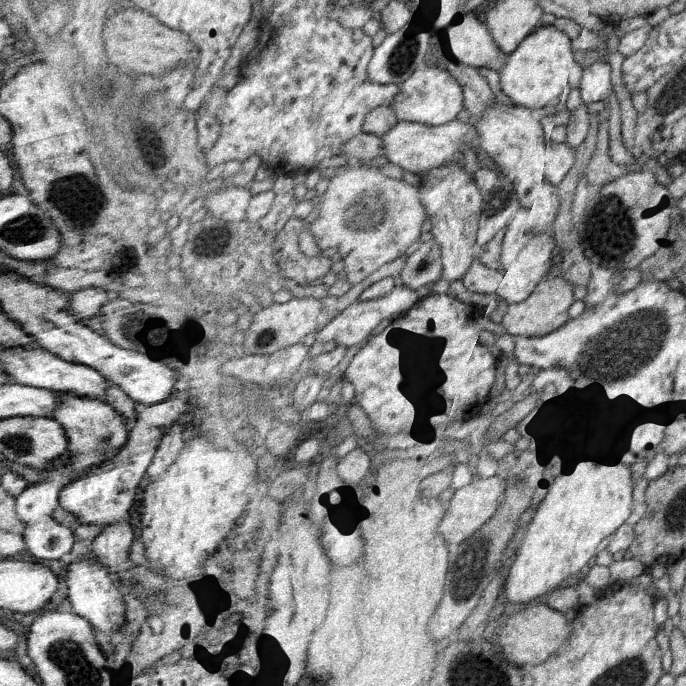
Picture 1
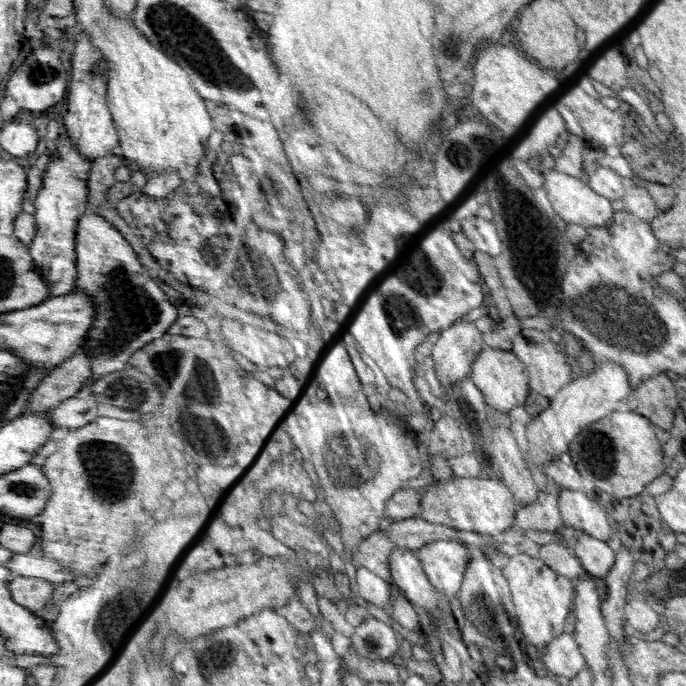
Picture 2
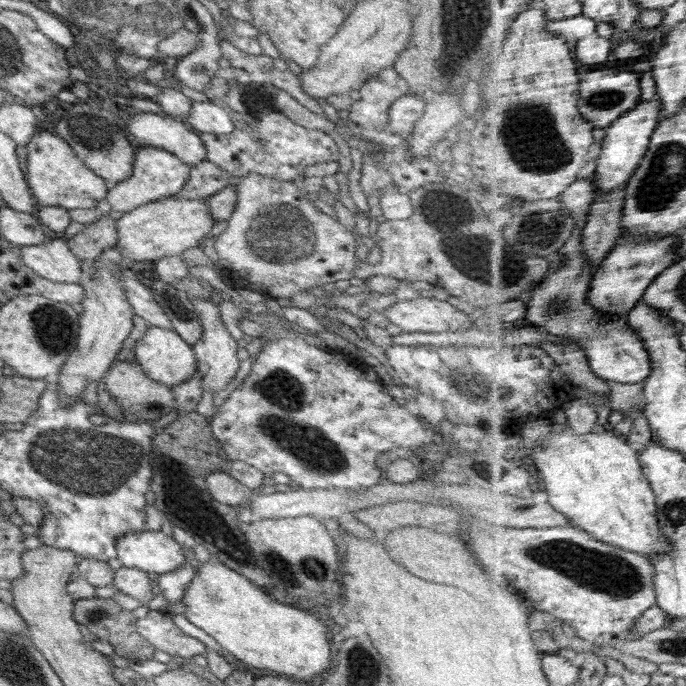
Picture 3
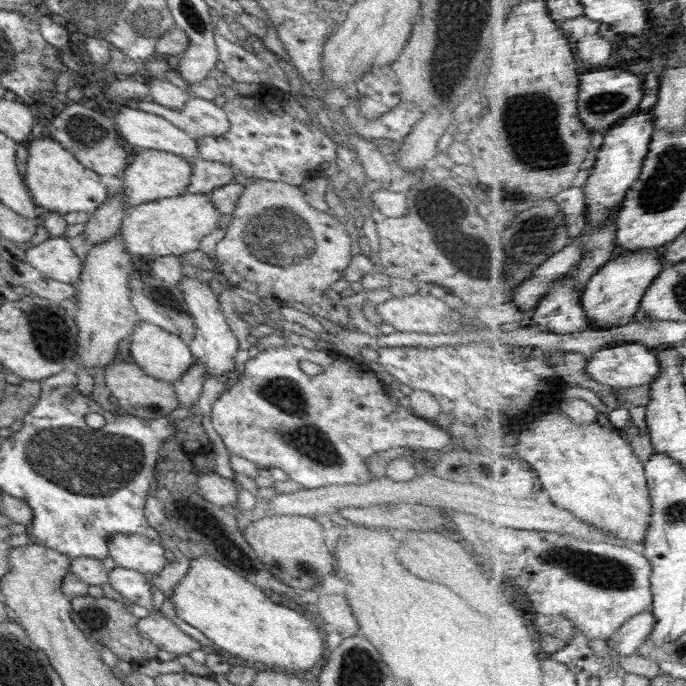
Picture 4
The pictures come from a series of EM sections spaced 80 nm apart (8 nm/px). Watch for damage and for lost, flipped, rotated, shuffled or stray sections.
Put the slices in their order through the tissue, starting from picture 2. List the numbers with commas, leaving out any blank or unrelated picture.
2, 3, 4, 1

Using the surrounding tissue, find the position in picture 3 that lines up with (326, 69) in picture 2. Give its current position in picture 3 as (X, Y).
(465, 597)

